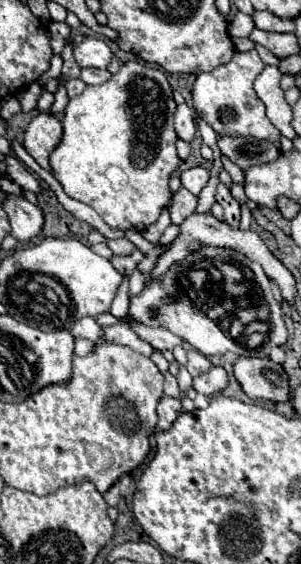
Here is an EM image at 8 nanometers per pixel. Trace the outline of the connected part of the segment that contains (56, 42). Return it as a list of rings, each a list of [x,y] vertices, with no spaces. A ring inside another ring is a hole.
[[[51,21],[47,27],[47,34],[54,54],[60,54],[66,44],[66,38],[70,37],[70,26],[65,22]]]

